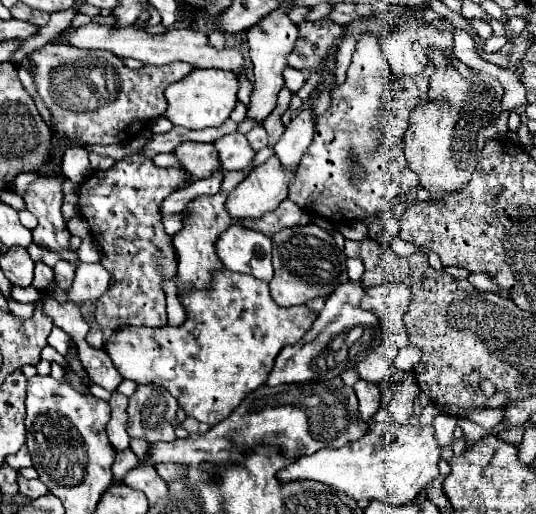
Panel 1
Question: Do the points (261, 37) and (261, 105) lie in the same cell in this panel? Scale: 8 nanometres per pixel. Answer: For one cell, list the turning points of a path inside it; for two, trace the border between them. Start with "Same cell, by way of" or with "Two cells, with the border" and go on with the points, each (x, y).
Same cell, by way of (264, 71)

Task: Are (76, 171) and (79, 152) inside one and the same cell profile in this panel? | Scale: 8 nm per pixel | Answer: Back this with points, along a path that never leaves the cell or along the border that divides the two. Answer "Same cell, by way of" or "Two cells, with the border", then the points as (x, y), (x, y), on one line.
Same cell, by way of (77, 162)

